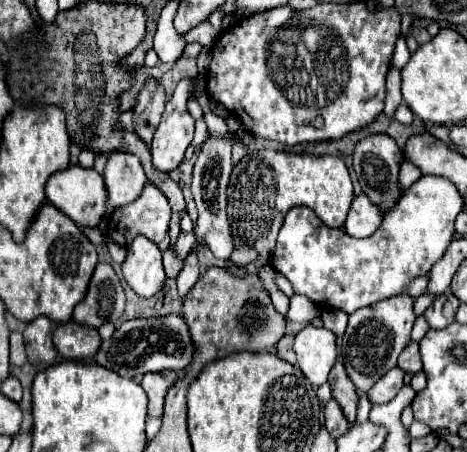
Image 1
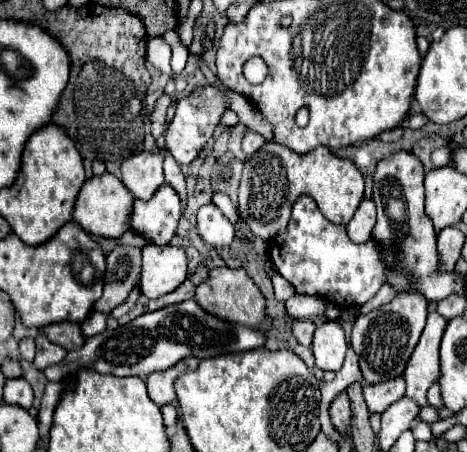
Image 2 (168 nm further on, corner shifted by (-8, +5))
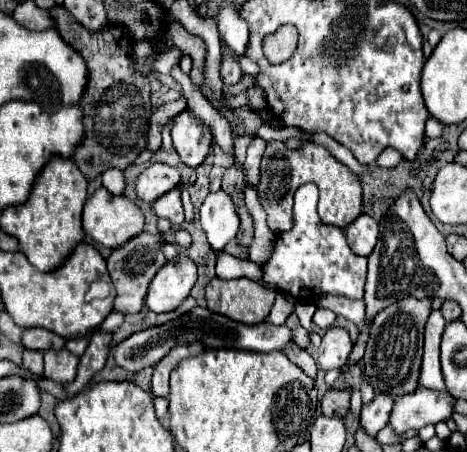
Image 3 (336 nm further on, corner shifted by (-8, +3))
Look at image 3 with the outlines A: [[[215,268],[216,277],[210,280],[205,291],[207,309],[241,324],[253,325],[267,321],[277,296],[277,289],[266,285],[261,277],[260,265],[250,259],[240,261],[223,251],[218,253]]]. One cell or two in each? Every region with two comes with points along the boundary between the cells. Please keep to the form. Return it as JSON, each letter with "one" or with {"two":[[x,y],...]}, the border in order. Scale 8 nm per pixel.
{"A":{"two":[[216,277],[232,279],[247,276],[267,286]]}}

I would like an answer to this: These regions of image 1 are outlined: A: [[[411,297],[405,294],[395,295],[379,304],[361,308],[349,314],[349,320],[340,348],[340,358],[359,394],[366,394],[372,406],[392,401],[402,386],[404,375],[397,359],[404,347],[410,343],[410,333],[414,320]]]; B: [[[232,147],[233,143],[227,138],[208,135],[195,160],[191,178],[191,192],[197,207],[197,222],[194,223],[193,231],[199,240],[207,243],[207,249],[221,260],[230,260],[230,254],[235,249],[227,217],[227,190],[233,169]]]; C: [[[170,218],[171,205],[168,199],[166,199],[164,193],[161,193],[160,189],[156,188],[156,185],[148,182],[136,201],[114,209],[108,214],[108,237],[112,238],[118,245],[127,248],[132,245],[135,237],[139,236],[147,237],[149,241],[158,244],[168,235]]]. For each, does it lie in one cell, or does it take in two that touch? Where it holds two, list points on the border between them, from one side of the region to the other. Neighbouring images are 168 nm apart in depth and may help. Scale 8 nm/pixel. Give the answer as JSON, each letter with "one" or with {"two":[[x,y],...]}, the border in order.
{"A":{"two":[[396,366],[390,368],[365,393]]},"B":"one","C":"one"}

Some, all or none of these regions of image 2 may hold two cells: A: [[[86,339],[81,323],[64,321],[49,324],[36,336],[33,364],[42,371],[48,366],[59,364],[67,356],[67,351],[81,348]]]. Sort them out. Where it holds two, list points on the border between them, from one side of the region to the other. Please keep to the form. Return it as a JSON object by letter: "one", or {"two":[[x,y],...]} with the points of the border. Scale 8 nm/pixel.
{"A":{"two":[[42,330],[53,343],[58,343],[66,351]]}}

